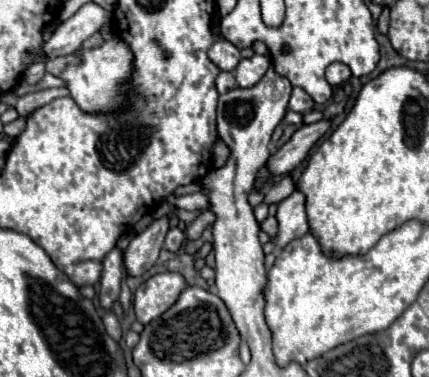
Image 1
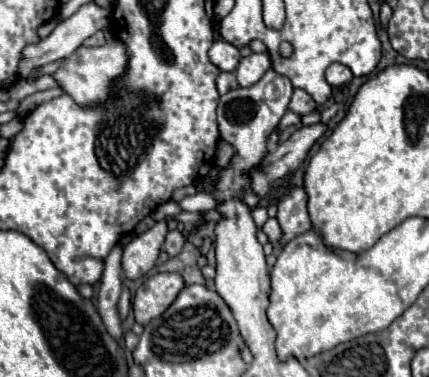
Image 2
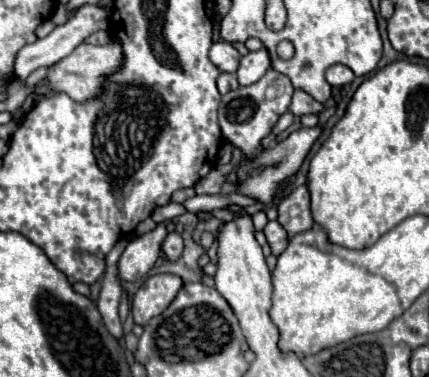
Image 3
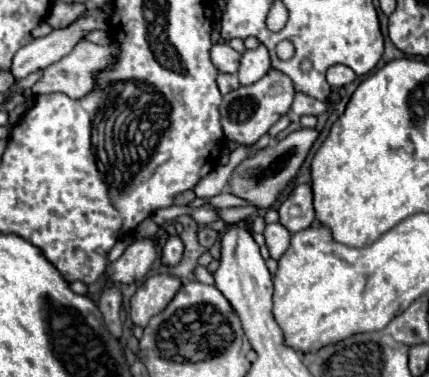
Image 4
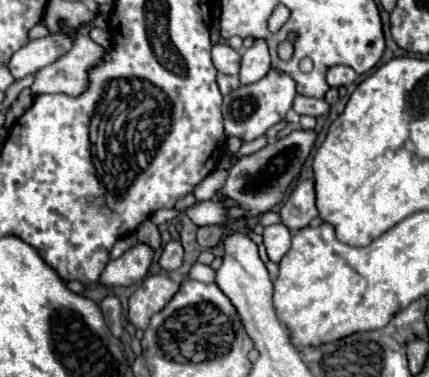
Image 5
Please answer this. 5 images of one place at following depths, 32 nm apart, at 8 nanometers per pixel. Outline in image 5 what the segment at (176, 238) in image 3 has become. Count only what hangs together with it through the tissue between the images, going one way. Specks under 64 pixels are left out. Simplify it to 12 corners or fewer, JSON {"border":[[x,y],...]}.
{"border":[[170,240],[158,260],[160,268],[174,276],[182,266],[184,248]]}

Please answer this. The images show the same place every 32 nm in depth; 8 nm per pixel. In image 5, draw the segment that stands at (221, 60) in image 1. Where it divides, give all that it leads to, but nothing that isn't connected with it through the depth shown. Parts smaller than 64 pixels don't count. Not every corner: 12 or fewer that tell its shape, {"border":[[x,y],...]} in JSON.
{"border":[[228,44],[212,48],[214,66],[224,74],[236,76],[240,52]]}

